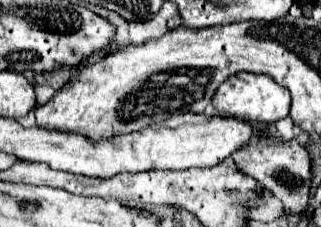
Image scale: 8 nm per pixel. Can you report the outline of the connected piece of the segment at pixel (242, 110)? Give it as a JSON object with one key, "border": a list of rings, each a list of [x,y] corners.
{"border":[[[236,73],[230,75],[216,91],[212,99],[214,107],[224,111],[228,117],[236,117],[242,121],[260,121],[260,123],[276,123],[278,119],[290,113],[291,96],[287,89],[278,85],[272,77],[264,73]]]}

